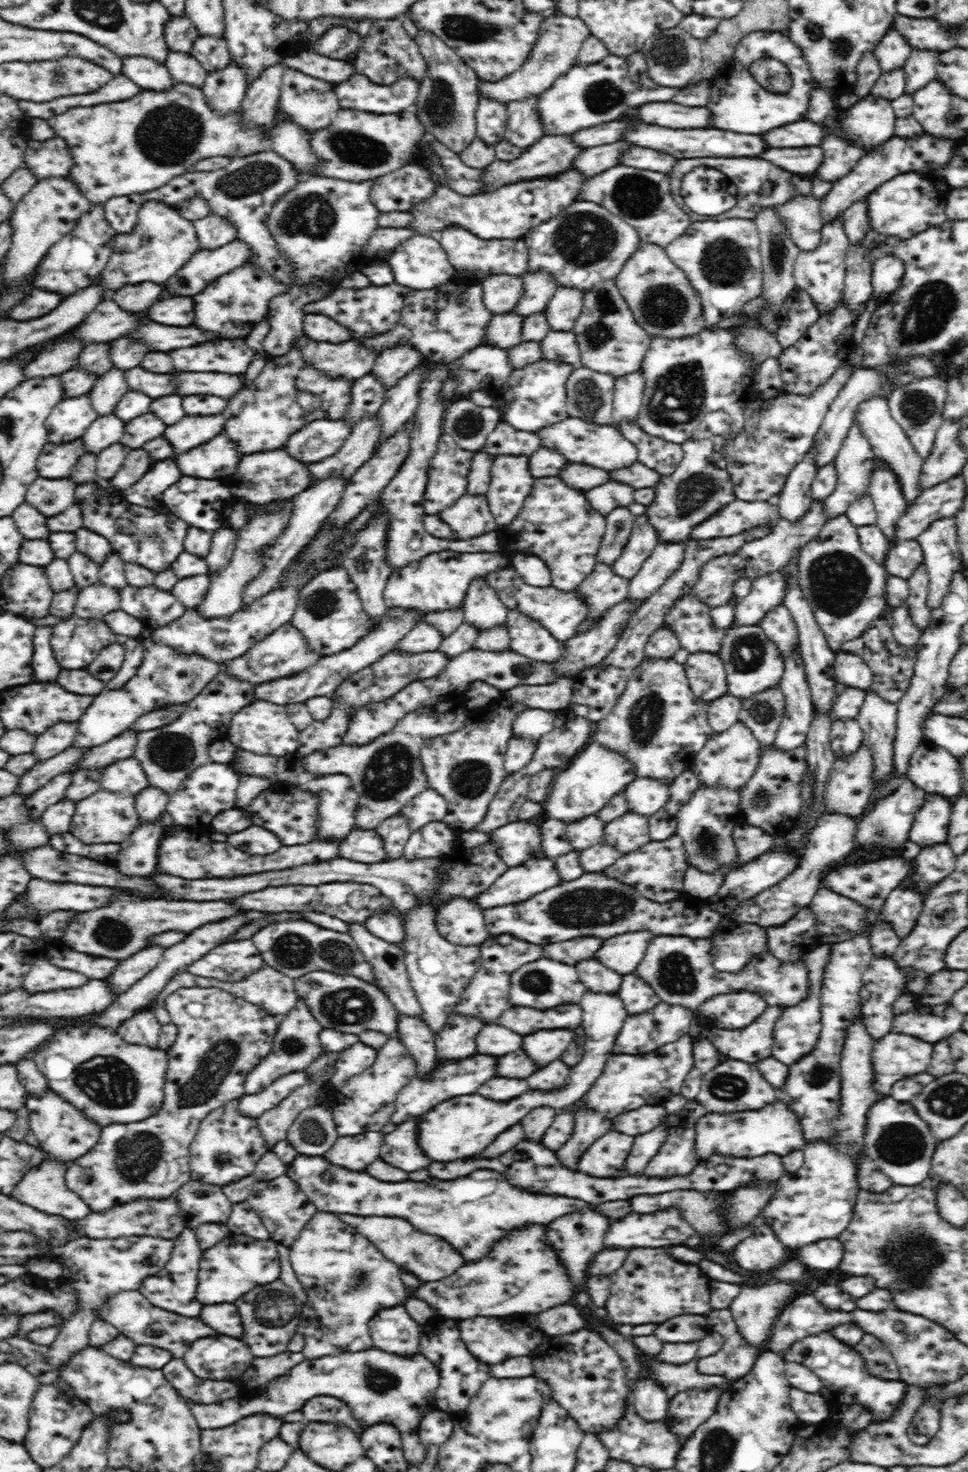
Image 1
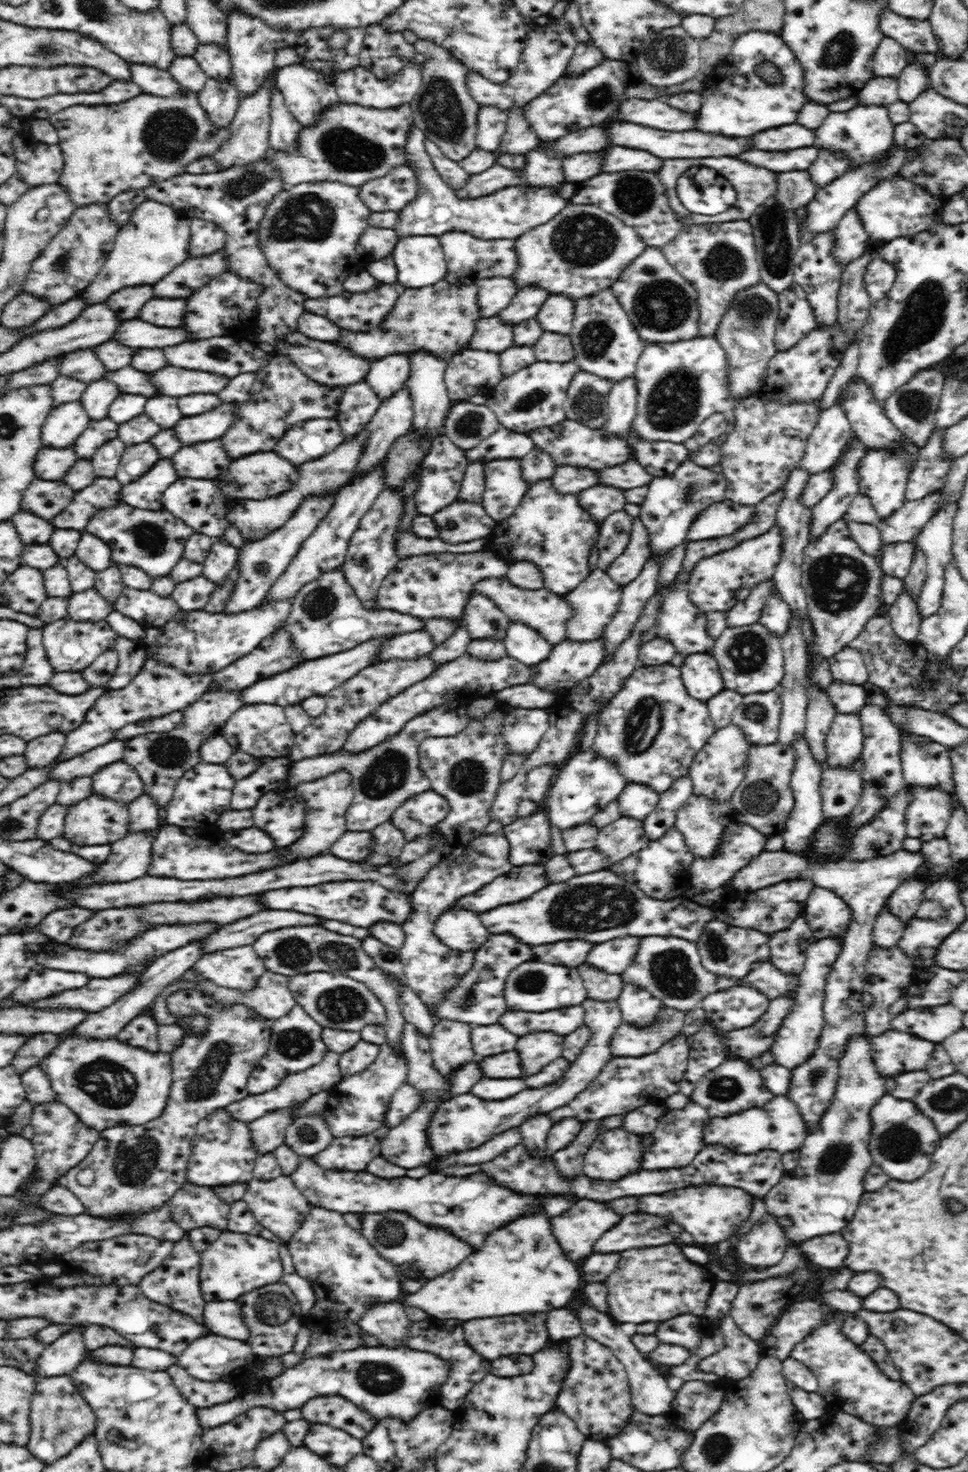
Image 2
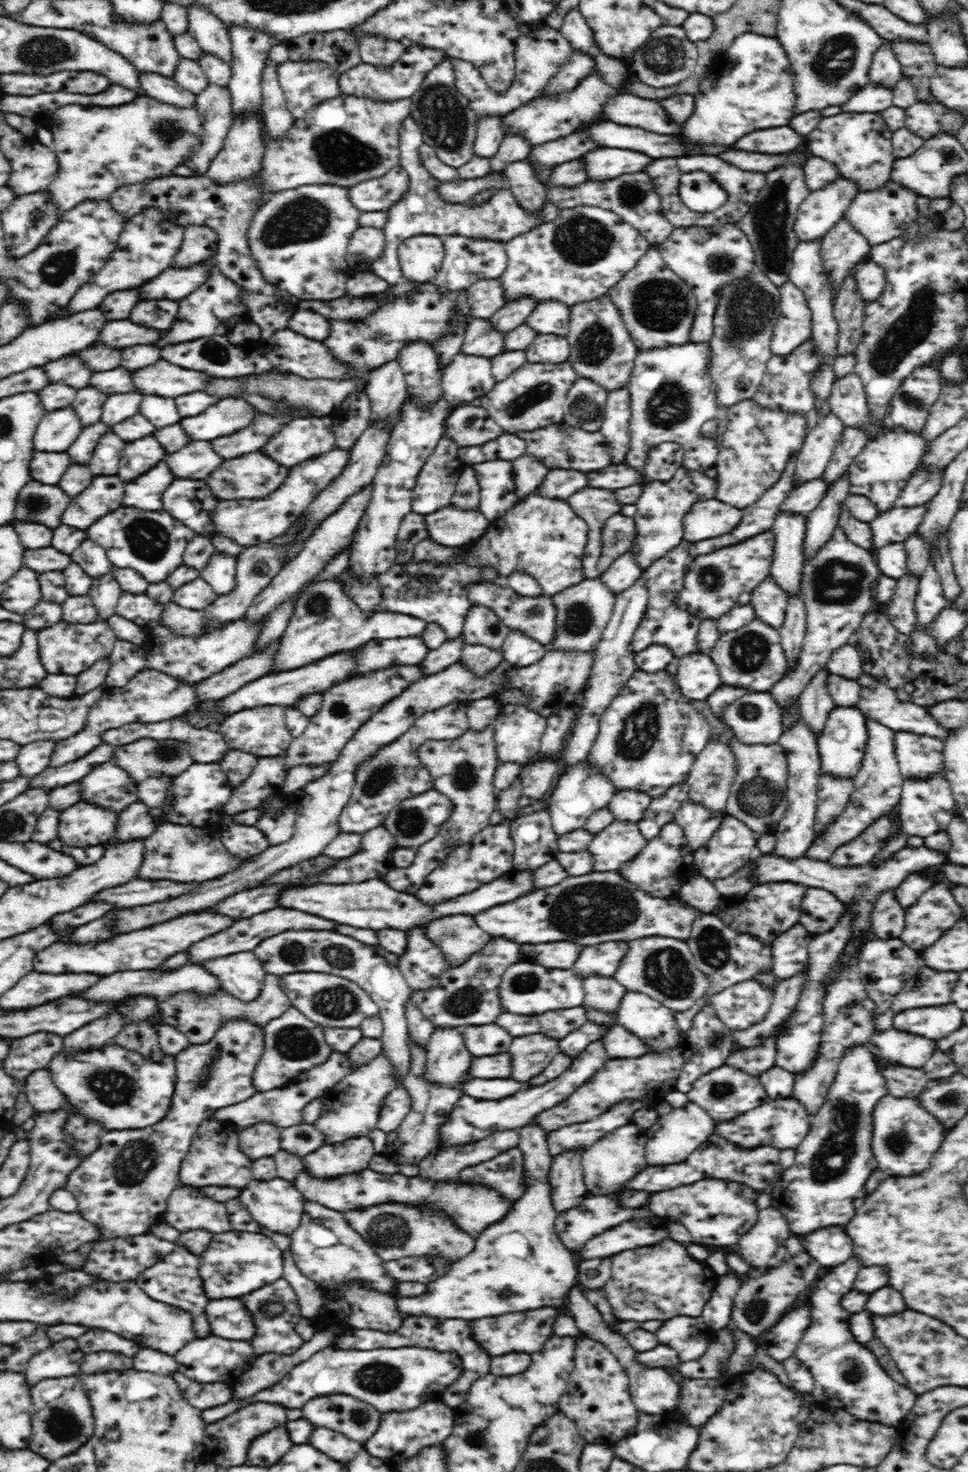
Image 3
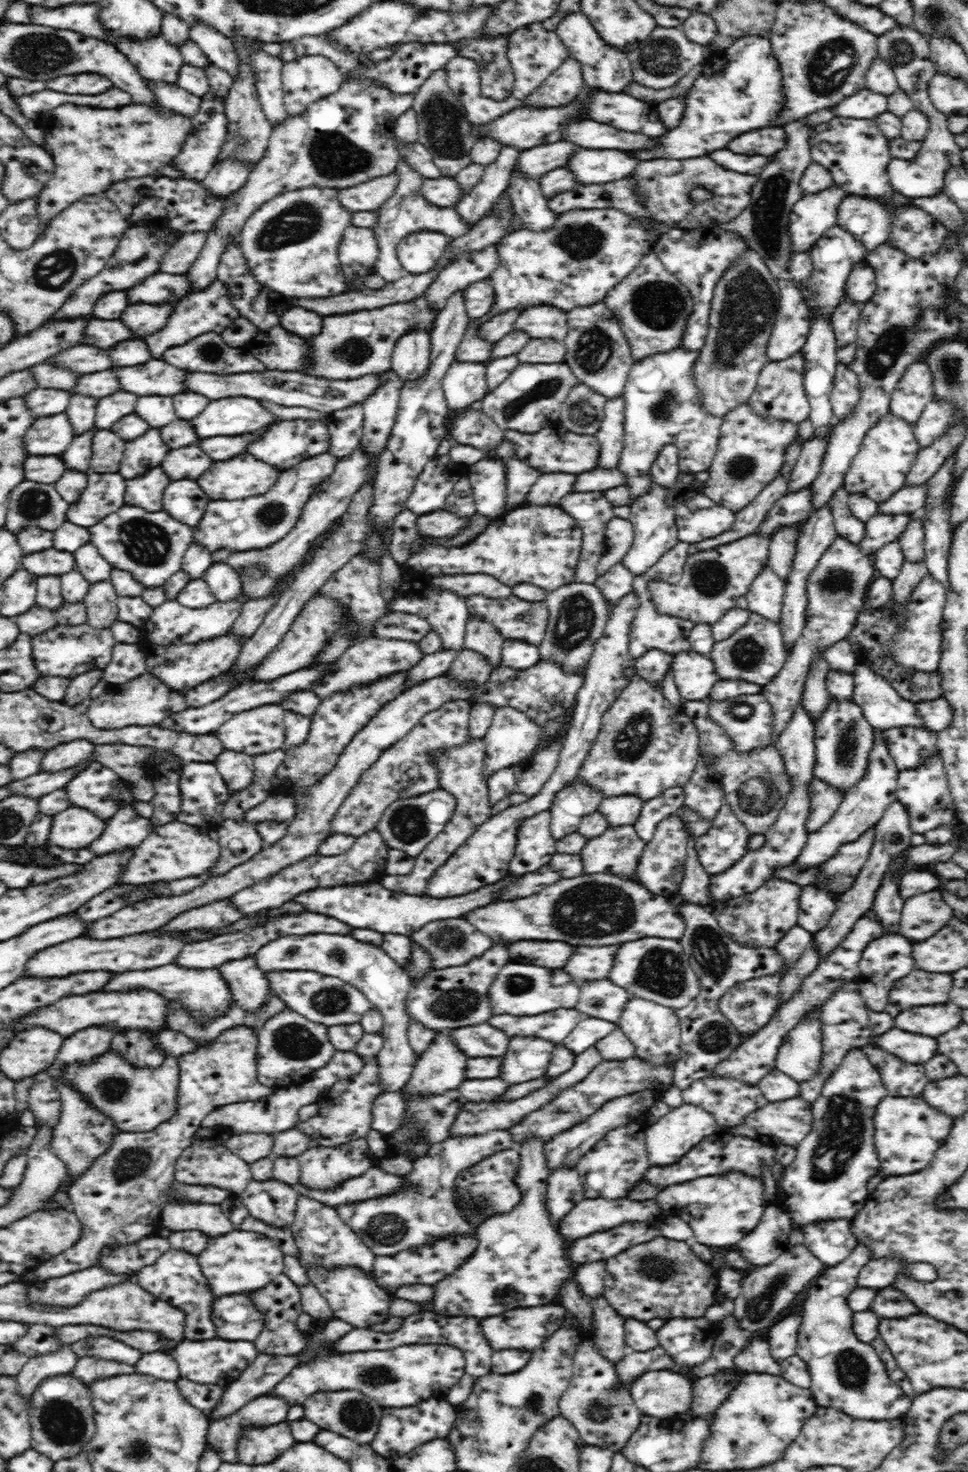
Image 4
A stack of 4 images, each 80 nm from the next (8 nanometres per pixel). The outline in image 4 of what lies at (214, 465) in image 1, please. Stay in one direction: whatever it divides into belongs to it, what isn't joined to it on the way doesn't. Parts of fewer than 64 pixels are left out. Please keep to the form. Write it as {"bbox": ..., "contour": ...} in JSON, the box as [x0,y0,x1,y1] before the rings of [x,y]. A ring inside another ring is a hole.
{"bbox":[162,444,212,481],"contour":[[[198,444],[170,450],[162,462],[162,470],[170,476],[171,481],[182,480],[182,478],[196,480],[210,466],[212,460],[198,448]]]}

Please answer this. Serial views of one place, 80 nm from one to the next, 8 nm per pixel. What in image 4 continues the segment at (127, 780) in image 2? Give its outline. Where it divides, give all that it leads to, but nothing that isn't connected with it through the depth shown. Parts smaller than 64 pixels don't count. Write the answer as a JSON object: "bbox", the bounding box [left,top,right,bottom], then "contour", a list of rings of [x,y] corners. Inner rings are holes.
{"bbox":[63,762,135,820],"contour":[[[90,762],[63,789],[70,807],[86,809],[102,820],[109,819],[135,800],[131,785],[98,762]]]}

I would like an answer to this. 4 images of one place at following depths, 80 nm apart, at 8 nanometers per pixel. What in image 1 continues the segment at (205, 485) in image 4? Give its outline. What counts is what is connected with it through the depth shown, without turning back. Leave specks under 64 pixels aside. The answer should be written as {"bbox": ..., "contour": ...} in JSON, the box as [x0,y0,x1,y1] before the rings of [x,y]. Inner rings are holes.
{"bbox":[228,449,314,505],"contour":[[[282,449],[244,456],[232,477],[234,484],[230,483],[228,487],[235,498],[243,498],[248,503],[261,505],[270,501],[289,500],[314,482],[307,463],[292,458]]]}

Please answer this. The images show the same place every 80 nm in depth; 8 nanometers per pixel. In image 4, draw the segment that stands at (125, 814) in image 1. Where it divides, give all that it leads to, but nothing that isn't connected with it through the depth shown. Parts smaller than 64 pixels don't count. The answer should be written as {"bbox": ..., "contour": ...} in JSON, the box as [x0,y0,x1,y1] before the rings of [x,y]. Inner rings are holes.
{"bbox":[45,807,107,850],"contour":[[[69,807],[52,817],[52,828],[45,846],[60,846],[68,850],[87,848],[105,831],[107,820],[78,807]]]}

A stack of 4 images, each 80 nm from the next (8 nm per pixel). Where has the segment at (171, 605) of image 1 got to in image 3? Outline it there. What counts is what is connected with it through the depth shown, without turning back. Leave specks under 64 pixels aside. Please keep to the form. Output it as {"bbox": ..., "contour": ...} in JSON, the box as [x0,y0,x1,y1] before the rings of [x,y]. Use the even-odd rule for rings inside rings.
{"bbox":[116,592,165,629],"contour":[[[122,592],[116,606],[116,614],[131,620],[141,627],[152,629],[159,626],[159,618],[165,604],[154,602],[146,594]]]}

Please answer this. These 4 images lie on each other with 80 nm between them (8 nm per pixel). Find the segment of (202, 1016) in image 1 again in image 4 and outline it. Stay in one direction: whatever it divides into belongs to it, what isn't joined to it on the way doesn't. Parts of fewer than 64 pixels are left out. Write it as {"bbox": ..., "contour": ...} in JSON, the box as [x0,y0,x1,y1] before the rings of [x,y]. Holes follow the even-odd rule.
{"bbox":[19,1026,274,1284],"contour":[[[234,1026],[224,1030],[216,1037],[212,1044],[202,1046],[194,1052],[178,1056],[180,1069],[178,1084],[178,1110],[176,1114],[156,1126],[148,1132],[118,1132],[112,1136],[112,1144],[108,1146],[106,1154],[102,1154],[80,1178],[76,1178],[66,1193],[71,1200],[72,1212],[78,1216],[82,1226],[82,1233],[78,1242],[68,1248],[65,1252],[54,1256],[51,1260],[38,1264],[33,1270],[26,1270],[19,1279],[22,1283],[32,1284],[36,1281],[46,1281],[60,1276],[67,1276],[74,1272],[96,1266],[100,1252],[107,1247],[124,1247],[138,1243],[144,1238],[160,1232],[161,1213],[164,1204],[168,1202],[167,1194],[175,1180],[175,1164],[184,1149],[192,1144],[193,1136],[201,1127],[204,1117],[207,1117],[213,1110],[221,1106],[237,1103],[260,1100],[274,1092],[273,1088],[266,1087],[258,1082],[257,1077],[257,1048],[258,1037],[256,1028],[248,1026]]]}

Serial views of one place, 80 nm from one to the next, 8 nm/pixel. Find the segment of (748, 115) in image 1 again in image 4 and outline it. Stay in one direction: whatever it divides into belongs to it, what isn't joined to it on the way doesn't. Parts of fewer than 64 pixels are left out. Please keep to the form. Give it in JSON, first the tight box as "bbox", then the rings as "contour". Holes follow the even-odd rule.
{"bbox":[629,35,785,161],"contour":[[[767,35],[742,36],[734,41],[732,46],[723,49],[720,53],[724,57],[722,68],[713,70],[714,78],[706,78],[706,68],[703,68],[702,74],[694,81],[693,86],[684,96],[685,111],[682,116],[680,126],[666,132],[664,136],[658,138],[658,146],[653,149],[640,149],[630,151],[629,154],[639,158],[640,161],[652,160],[656,158],[674,158],[676,160],[684,158],[696,158],[696,156],[706,156],[712,150],[724,148],[732,138],[744,134],[748,128],[762,128],[770,126],[772,118],[782,110],[782,104],[785,102],[783,90],[782,73],[780,72],[780,63],[772,55],[772,47]]]}

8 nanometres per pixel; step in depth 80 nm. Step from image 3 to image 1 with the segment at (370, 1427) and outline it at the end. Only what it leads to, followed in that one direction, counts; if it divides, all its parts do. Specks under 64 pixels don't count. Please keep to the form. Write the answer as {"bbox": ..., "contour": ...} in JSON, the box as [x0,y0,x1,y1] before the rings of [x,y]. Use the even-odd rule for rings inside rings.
{"bbox":[302,1398,362,1433],"contour":[[[312,1398],[310,1402],[304,1404],[302,1408],[302,1414],[308,1422],[332,1422],[332,1424],[346,1424],[354,1432],[360,1433],[362,1426],[352,1409],[348,1408],[348,1405],[336,1398]]]}

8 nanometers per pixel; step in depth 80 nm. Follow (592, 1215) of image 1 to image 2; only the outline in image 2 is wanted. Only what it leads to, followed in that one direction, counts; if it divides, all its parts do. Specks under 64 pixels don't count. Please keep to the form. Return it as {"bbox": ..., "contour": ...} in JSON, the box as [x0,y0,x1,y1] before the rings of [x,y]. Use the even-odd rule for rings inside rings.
{"bbox":[551,1200,622,1264],"contour":[[[580,1200],[564,1214],[551,1219],[552,1233],[558,1238],[566,1257],[574,1264],[580,1264],[584,1256],[592,1254],[594,1242],[610,1230],[610,1226],[620,1222],[620,1218],[622,1216],[606,1202]]]}

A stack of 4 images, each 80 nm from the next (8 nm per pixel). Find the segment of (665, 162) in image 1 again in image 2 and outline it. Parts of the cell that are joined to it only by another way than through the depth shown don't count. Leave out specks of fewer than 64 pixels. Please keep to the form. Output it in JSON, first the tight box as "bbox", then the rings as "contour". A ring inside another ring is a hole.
{"bbox":[601,145,664,172],"contour":[[[610,145],[603,149],[601,172],[622,172],[622,170],[656,172],[664,161],[664,158],[658,158],[648,151]]]}

